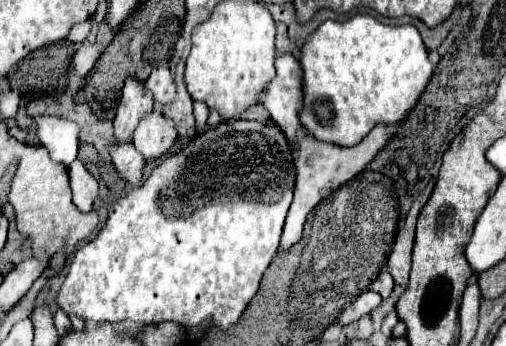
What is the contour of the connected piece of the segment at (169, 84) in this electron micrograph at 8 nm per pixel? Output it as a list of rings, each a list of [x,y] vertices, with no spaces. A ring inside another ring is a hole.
[[[167,65],[155,67],[155,69],[151,71],[151,75],[149,75],[149,79],[145,81],[145,85],[147,85],[147,89],[153,93],[155,103],[159,103],[159,105],[169,103],[169,101],[173,99],[173,95],[175,95],[173,75],[171,75],[171,71],[169,71]]]

